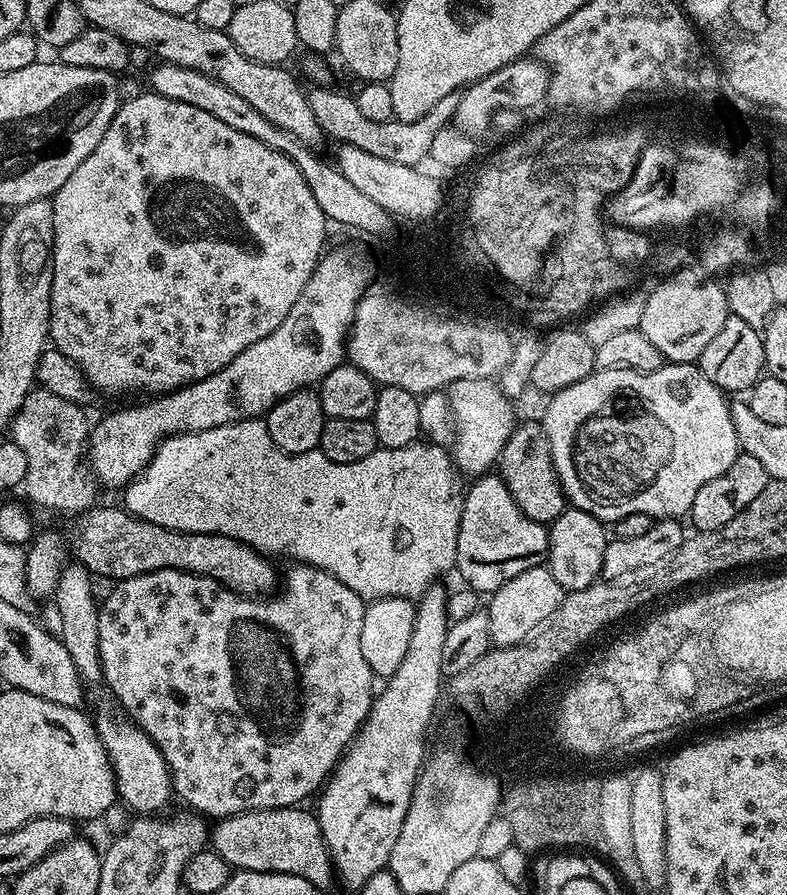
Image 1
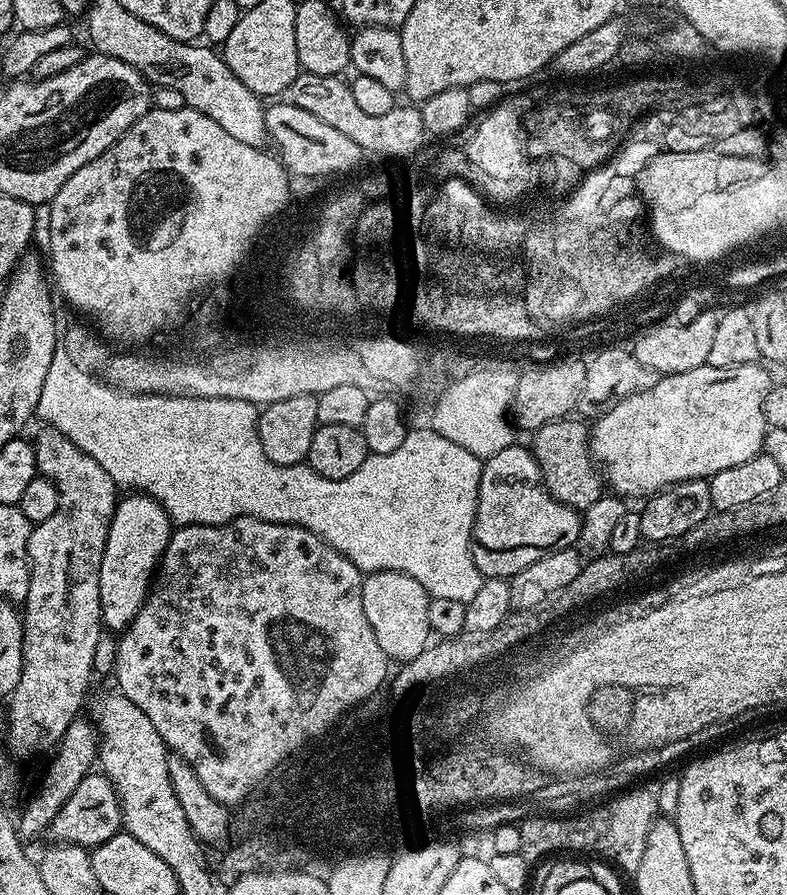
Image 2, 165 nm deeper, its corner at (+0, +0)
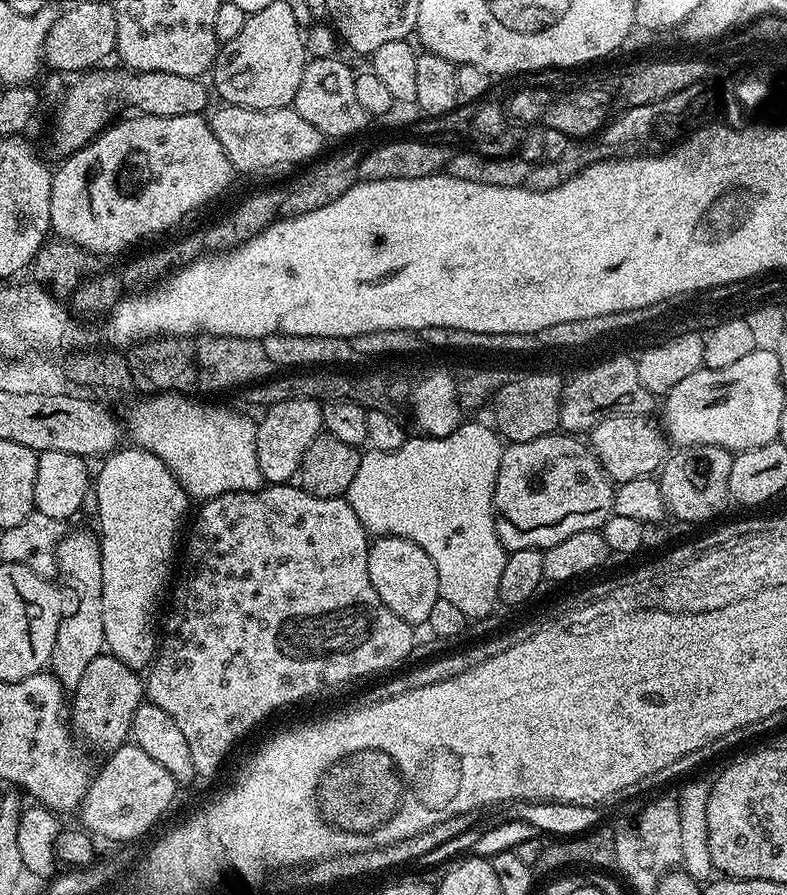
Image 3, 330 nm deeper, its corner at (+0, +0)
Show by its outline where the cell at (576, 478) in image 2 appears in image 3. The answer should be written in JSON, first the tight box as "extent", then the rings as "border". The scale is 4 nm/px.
{"extent":[590,416,670,485],"border":[[[611,416],[592,428],[590,447],[604,467],[605,474],[617,485],[659,473],[669,455],[670,444],[665,433],[650,421],[648,416]]]}

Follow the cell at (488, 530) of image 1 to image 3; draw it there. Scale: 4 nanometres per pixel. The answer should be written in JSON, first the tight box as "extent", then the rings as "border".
{"extent":[492,434,614,552],"border":[[[553,434],[530,442],[509,443],[504,448],[492,505],[496,508],[496,533],[508,552],[558,546],[558,542],[570,538],[570,534],[603,529],[608,517],[613,515],[614,481],[605,474],[596,453],[580,440],[583,439],[572,434]]]}

